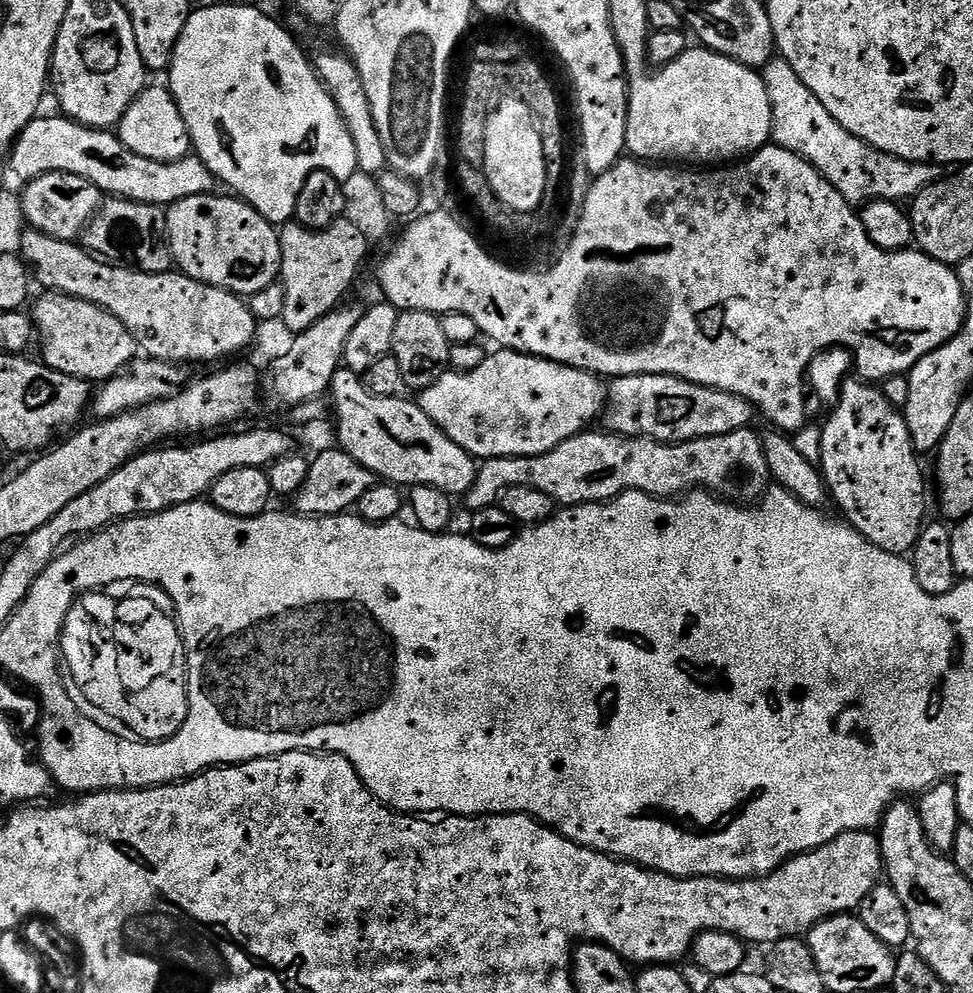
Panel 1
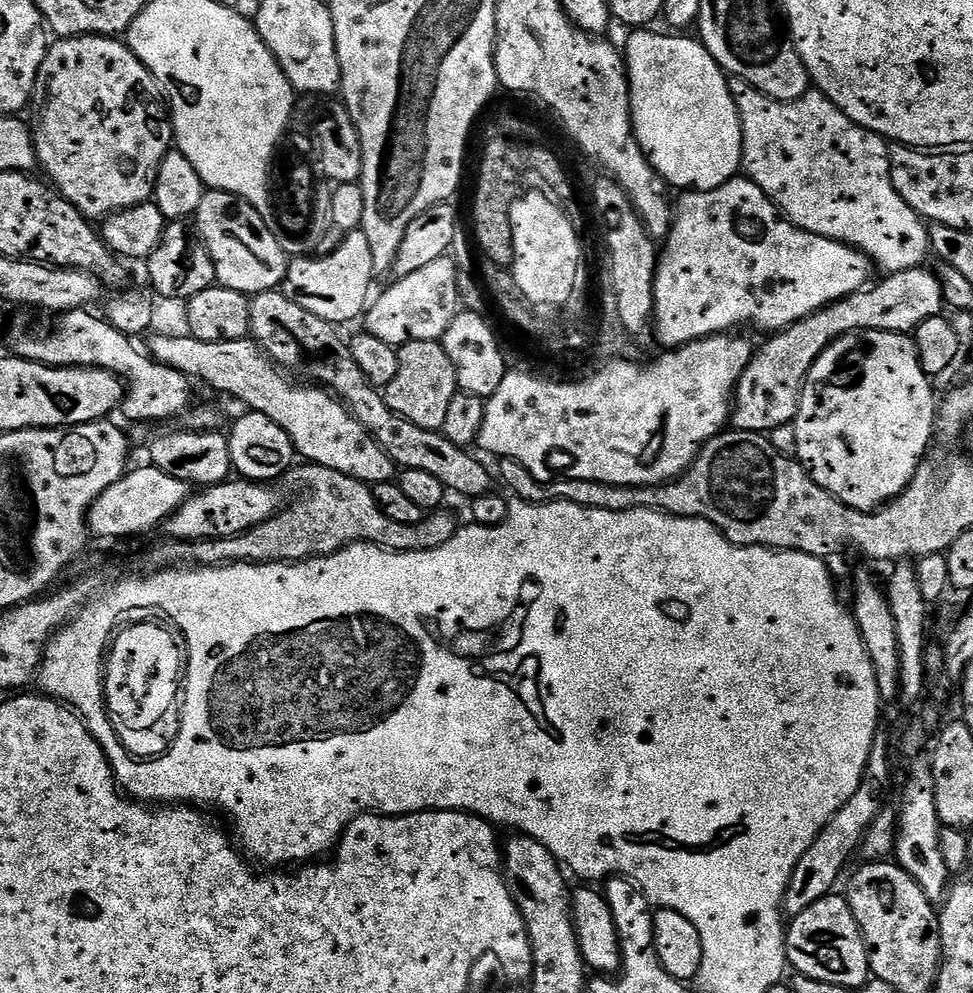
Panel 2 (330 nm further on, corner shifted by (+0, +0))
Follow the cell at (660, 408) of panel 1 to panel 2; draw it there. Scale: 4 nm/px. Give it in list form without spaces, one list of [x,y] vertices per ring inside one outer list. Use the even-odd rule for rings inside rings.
[[[921,266],[885,275],[867,286],[818,309],[802,318],[791,328],[767,337],[764,345],[752,353],[752,361],[740,376],[734,389],[730,409],[730,424],[738,432],[772,434],[783,424],[791,425],[798,414],[800,396],[810,370],[818,357],[835,340],[849,332],[903,332],[915,333],[920,324],[945,311],[944,291],[935,271]]]

